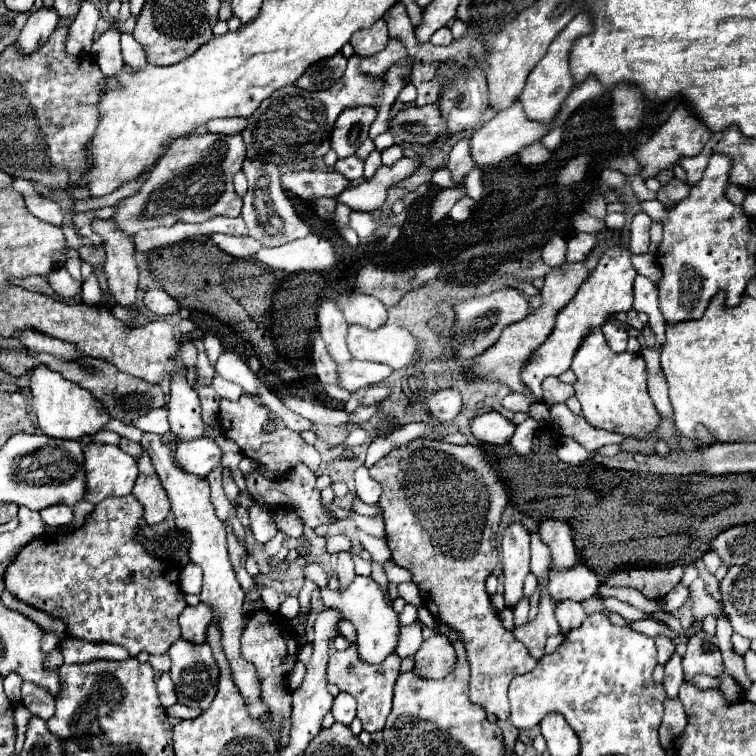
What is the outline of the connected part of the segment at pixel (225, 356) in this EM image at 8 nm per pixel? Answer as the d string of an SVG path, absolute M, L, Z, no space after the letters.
M221 352L217 362L215 362L215 370L223 378L239 384L245 390L245 394L255 394L255 388L257 388L255 386L255 374L249 370L249 366L237 354Z

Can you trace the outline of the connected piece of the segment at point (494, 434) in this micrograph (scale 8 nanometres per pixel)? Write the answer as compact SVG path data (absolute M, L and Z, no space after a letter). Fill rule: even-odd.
M487 412L487 414L479 414L475 416L475 420L471 422L471 434L487 444L493 446L501 446L507 444L511 440L515 432L515 424L511 420L507 420L503 414L499 412Z

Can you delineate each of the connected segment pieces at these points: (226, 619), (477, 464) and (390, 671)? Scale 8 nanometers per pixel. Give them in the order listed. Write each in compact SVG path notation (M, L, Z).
M145 432L141 438L141 446L145 448L145 452L151 456L151 462L157 470L157 476L171 500L171 510L175 514L175 528L179 534L183 534L187 538L187 556L189 562L199 566L203 570L203 588L199 598L211 606L215 606L215 616L213 620L219 620L219 628L223 634L223 646L225 652L229 656L229 662L233 662L233 680L239 688L241 694L247 696L249 702L249 712L253 712L253 716L257 714L257 718L269 720L267 716L267 708L259 702L259 680L257 674L253 672L253 666L245 664L239 656L239 636L241 636L241 624L245 620L243 614L243 588L235 578L235 572L231 568L229 556L227 556L227 540L225 540L225 526L223 522L215 516L215 510L209 502L209 482L203 476L195 476L185 472L183 468L177 466L175 462L175 450L177 450L177 442L165 442L159 434L149 434Z
M417 438L405 446L395 448L389 456L369 468L371 478L383 486L381 508L385 518L385 538L391 550L391 558L401 568L413 574L413 582L421 590L423 606L441 622L457 628L465 636L465 648L471 662L471 690L469 696L475 704L495 714L499 720L509 718L507 688L509 682L533 670L537 660L529 656L523 642L503 628L499 614L491 606L491 598L485 590L485 578L495 570L499 552L495 548L495 536L501 522L501 514L509 502L507 480L499 474L499 462L481 446L455 446L445 440Z
M351 644L343 652L333 652L327 664L327 680L333 682L341 692L351 694L357 700L357 718L363 722L363 730L377 732L383 730L385 720L391 712L391 698L393 698L393 686L399 676L399 664L401 658L397 652L389 654L381 664L367 664L357 654L357 644Z

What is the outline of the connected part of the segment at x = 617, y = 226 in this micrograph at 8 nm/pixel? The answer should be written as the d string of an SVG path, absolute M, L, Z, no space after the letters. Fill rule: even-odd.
M613 212L613 214L607 214L605 216L605 222L607 222L607 228L611 230L623 230L625 224L627 224L627 216L623 212Z

